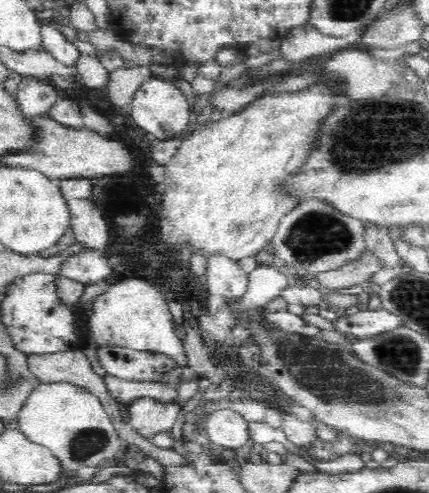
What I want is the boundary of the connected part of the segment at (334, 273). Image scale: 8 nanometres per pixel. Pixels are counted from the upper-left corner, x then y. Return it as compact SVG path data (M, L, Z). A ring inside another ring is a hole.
M365 247L362 254L358 254L356 258L348 260L337 269L318 273L314 283L322 290L350 288L357 284L364 284L384 266L383 258Z

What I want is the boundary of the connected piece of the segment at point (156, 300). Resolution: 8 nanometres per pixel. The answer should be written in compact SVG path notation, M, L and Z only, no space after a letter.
M140 278L122 280L109 285L108 290L94 299L94 308L87 315L87 327L99 347L108 345L128 348L152 355L174 358L180 365L187 365L183 342L176 336L174 316L168 307L170 294Z

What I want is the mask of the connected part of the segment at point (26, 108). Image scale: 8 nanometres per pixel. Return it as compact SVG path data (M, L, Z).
M24 76L23 81L17 87L16 98L22 104L23 111L34 118L49 110L59 99L57 94L54 84Z

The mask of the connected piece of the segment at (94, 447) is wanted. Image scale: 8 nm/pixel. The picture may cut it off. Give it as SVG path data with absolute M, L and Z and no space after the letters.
M68 382L44 384L33 388L13 426L32 442L49 448L63 468L75 473L84 466L104 466L116 456L122 439L107 416L100 398L88 389Z

